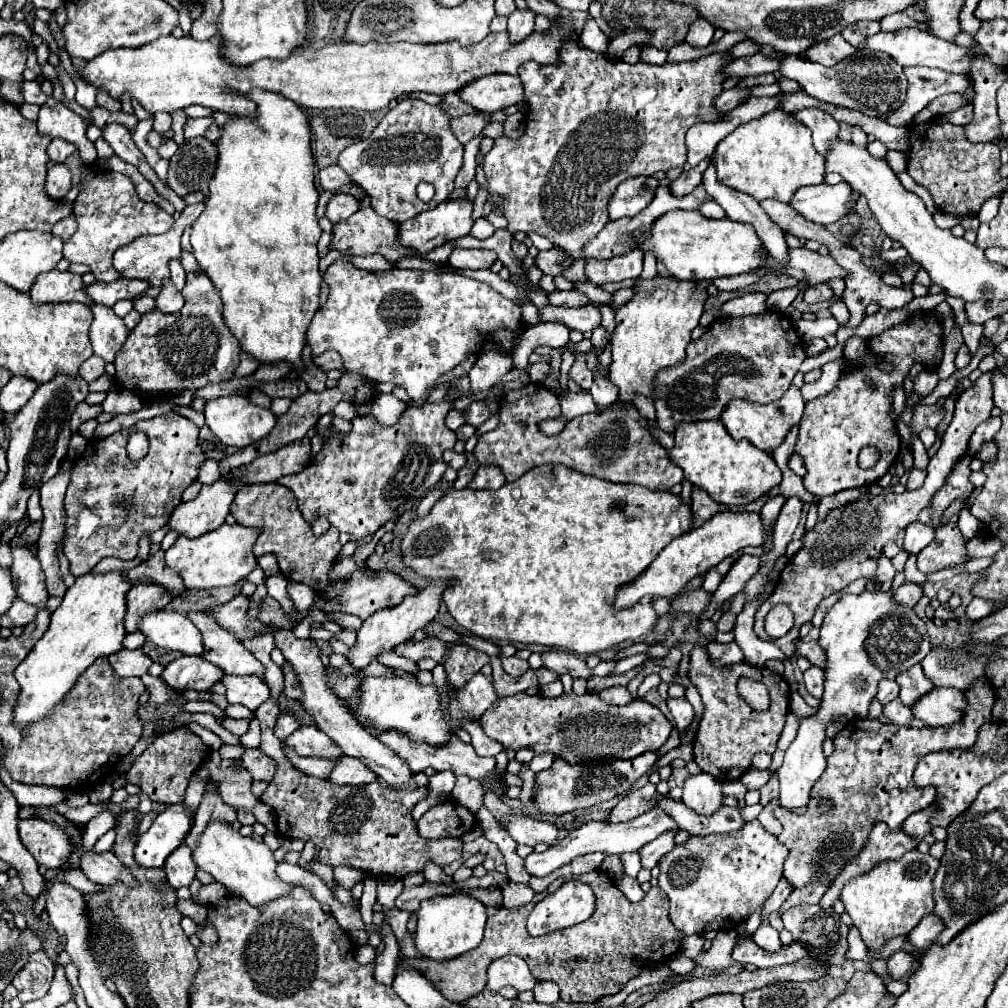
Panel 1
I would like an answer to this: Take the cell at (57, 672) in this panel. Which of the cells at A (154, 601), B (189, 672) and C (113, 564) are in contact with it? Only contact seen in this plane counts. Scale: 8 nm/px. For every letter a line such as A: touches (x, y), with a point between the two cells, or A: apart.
A: touches (126, 609)
B: apart
C: touches (109, 571)

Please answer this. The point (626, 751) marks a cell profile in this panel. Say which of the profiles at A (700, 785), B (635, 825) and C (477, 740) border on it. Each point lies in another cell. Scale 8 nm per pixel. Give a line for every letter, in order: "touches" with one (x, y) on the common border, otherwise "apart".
A: apart
B: apart
C: touches (490, 737)

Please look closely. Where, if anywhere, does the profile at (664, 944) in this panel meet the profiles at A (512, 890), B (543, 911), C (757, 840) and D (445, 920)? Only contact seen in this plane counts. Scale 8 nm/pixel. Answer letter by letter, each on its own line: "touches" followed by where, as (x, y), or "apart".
A: touches (520, 906)
B: touches (567, 927)
C: touches (668, 911)
D: touches (463, 953)

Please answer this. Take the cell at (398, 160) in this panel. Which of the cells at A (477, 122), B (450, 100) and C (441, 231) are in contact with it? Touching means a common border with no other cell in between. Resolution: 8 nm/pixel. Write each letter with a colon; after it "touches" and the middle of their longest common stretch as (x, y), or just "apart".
A: touches (453, 133)
B: touches (443, 111)
C: touches (424, 211)

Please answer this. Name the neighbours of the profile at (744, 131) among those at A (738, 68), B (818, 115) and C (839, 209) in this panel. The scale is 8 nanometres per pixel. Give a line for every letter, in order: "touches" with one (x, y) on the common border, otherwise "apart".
A: apart
B: touches (810, 131)
C: touches (804, 186)

